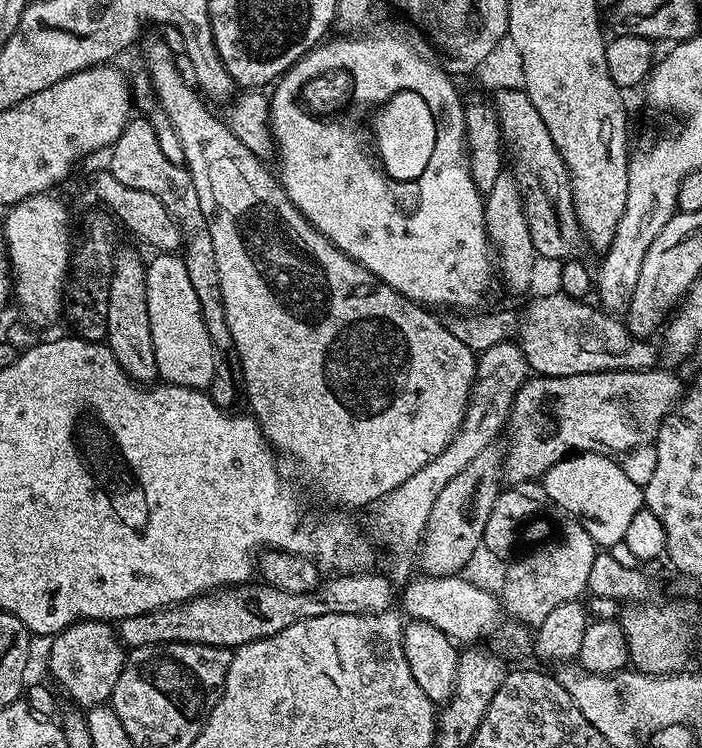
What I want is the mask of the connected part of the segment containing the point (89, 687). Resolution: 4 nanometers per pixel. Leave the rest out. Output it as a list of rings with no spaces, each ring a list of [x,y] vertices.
[[[80,620],[51,637],[50,644],[52,657],[48,660],[48,672],[73,699],[71,701],[84,710],[107,705],[112,699],[114,686],[118,686],[118,674],[122,674],[126,659],[126,649],[120,642],[117,629],[106,620]]]

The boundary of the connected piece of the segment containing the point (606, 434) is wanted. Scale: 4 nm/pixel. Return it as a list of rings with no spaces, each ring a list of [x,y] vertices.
[[[659,370],[649,371],[608,371],[584,374],[572,374],[570,377],[548,377],[533,375],[522,386],[514,400],[512,412],[508,416],[508,427],[506,437],[508,436],[508,448],[506,444],[506,476],[513,480],[513,485],[520,486],[523,480],[532,480],[543,477],[544,473],[550,470],[559,460],[565,460],[570,455],[582,452],[603,452],[605,454],[617,454],[616,452],[628,452],[631,448],[636,448],[639,444],[651,445],[656,436],[660,433],[660,427],[664,425],[664,419],[668,417],[669,412],[680,403],[682,399],[682,387],[680,380],[672,372],[658,372]]]

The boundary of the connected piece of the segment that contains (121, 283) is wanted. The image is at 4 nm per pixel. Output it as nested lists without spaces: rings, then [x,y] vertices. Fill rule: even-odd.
[[[136,252],[115,253],[115,268],[109,278],[109,312],[106,314],[109,350],[118,358],[118,366],[141,386],[157,383],[160,371],[154,358],[154,334],[150,334],[150,306],[146,306],[146,264]]]

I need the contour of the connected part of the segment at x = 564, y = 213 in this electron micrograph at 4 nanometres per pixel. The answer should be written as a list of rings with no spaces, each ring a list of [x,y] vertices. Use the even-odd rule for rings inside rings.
[[[523,89],[497,91],[494,103],[505,145],[520,163],[514,168],[514,175],[523,192],[525,217],[533,240],[533,250],[537,257],[544,259],[545,256],[548,260],[560,260],[559,262],[568,262],[579,257],[576,255],[579,254],[580,247],[585,247],[586,239],[576,217],[570,174],[541,114]]]

